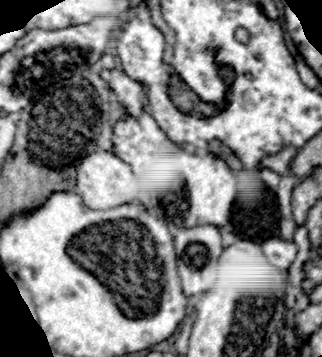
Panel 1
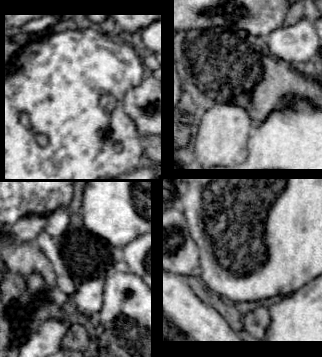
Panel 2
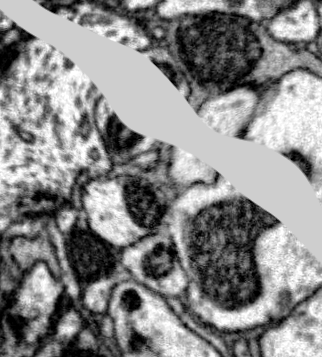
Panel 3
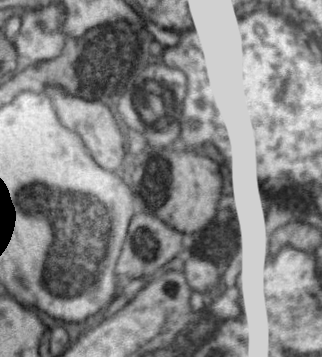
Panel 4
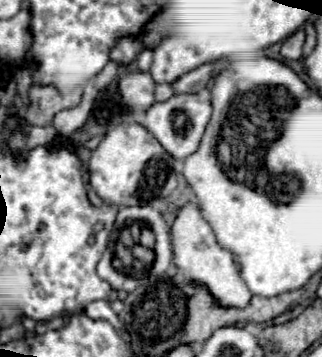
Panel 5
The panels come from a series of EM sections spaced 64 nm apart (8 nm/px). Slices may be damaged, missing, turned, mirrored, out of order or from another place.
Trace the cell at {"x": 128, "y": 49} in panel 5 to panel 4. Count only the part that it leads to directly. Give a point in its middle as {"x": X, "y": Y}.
{"x": 228, "y": 307}

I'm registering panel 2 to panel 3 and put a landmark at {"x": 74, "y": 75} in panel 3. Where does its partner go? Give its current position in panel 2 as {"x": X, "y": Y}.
{"x": 93, "y": 71}

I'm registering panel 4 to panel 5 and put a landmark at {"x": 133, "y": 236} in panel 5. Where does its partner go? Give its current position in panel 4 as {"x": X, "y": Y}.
{"x": 158, "y": 119}

